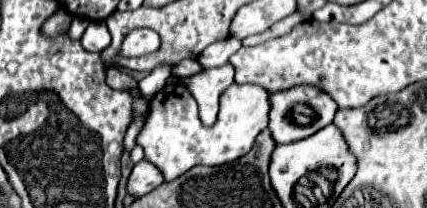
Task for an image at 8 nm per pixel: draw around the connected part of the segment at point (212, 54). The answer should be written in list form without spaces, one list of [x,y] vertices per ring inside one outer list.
[[[229,36],[227,40],[221,40],[217,44],[211,44],[209,48],[205,48],[205,52],[201,54],[199,64],[203,68],[213,68],[213,66],[221,66],[225,64],[237,50],[241,48],[241,40]]]

